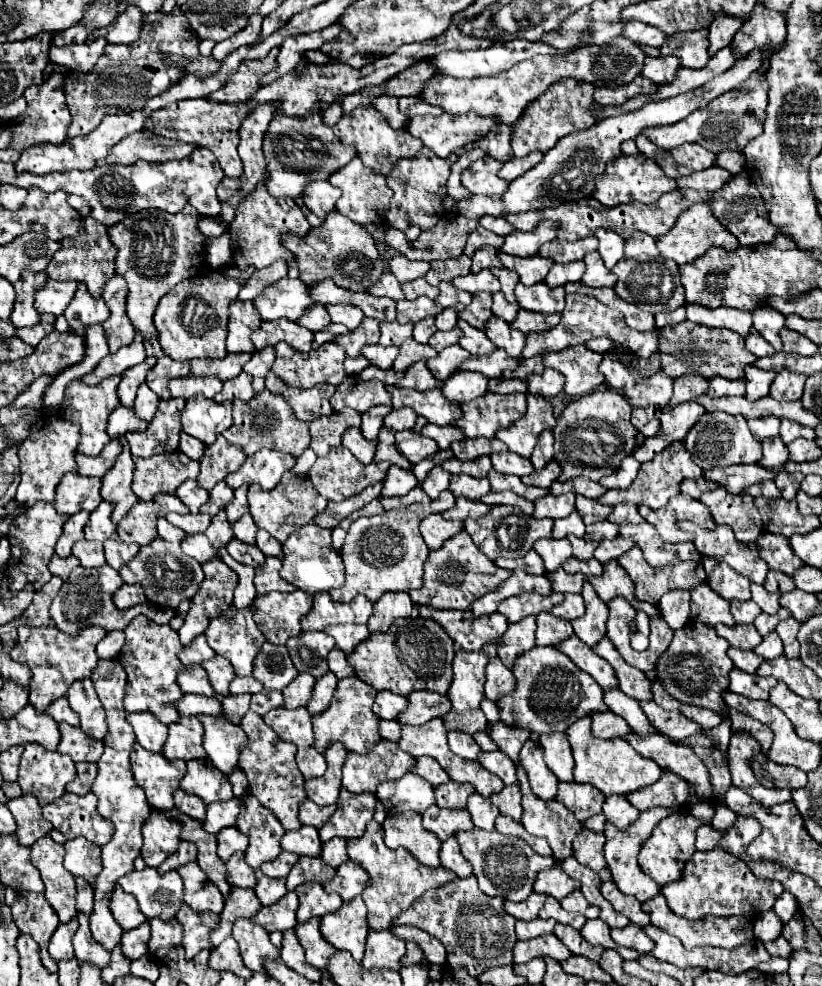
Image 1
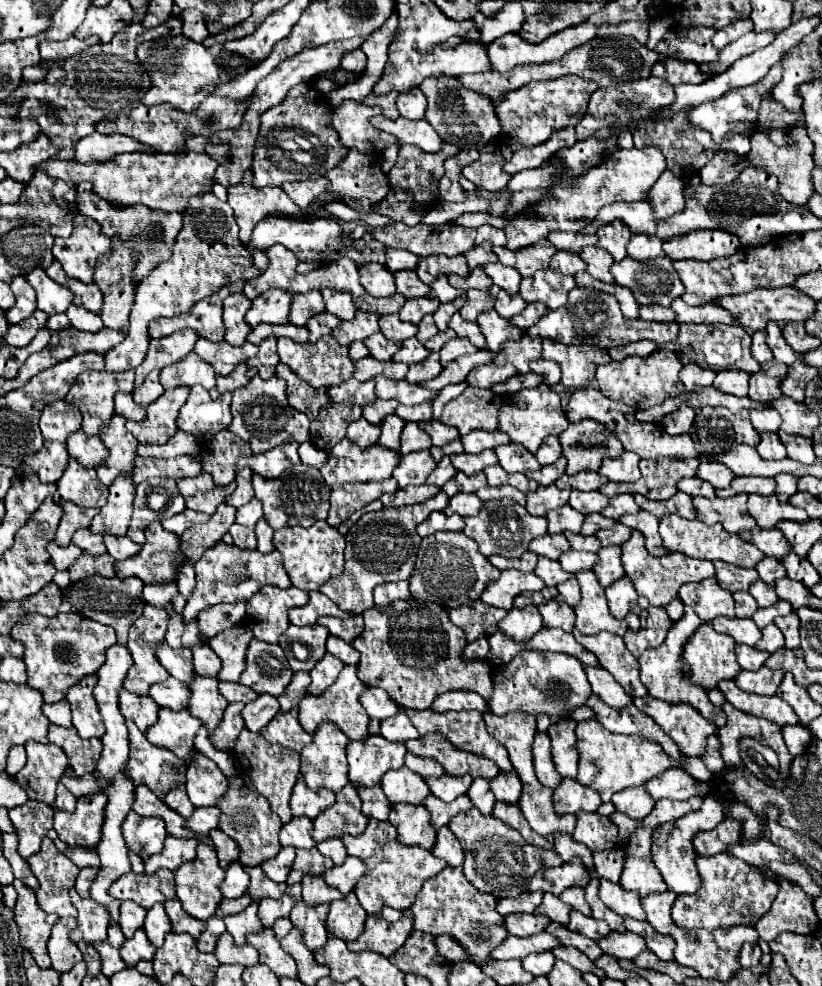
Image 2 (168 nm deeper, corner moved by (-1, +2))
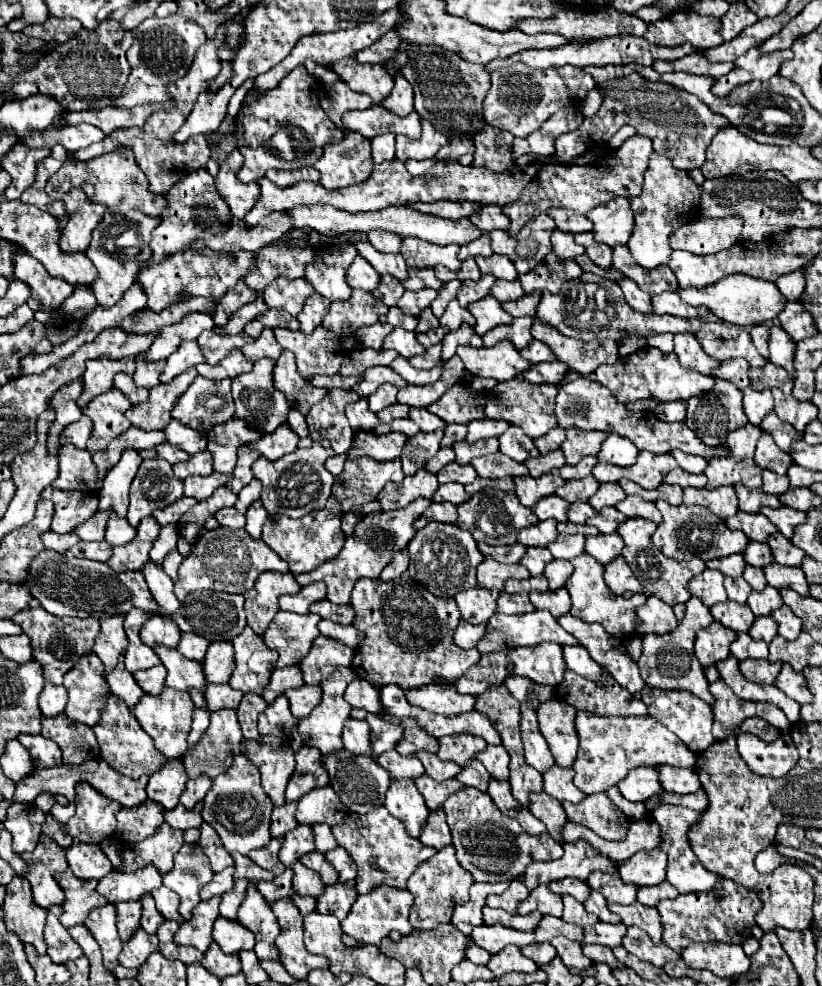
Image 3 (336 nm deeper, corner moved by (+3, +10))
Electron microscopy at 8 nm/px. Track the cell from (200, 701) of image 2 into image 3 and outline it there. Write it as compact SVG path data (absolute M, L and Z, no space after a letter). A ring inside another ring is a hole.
M158 646L158 650L154 650L162 664L168 668L168 676L166 676L166 686L176 688L176 690L206 690L206 678L202 672L202 664L200 662L190 662L188 658L182 658L182 654L178 654L178 650L166 650L162 646Z

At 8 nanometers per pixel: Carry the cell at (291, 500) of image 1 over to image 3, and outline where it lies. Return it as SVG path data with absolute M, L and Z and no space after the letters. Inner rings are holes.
M314 444L308 450L294 450L280 458L278 462L266 462L266 458L258 458L252 464L254 476L262 482L262 504L266 506L270 516L288 516L302 518L312 514L314 510L322 510L326 500L330 498L330 488L334 484L334 476L324 468L330 450L322 450L322 446Z

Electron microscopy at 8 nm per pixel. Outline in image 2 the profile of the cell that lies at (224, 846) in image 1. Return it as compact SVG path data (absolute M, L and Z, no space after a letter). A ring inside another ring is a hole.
M218 828L210 830L208 836L214 842L214 848L216 848L218 858L220 858L220 866L226 870L232 862L238 860L238 846L232 842L232 838L228 838L226 834L222 834L222 830L218 830Z

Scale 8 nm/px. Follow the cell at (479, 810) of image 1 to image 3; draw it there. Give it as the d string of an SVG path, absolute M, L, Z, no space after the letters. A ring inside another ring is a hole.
M474 760L474 762L470 762L470 766L462 768L462 772L458 774L456 780L460 780L464 786L472 786L472 788L486 792L488 782L490 782L490 774L486 774L486 770L482 770L482 762Z

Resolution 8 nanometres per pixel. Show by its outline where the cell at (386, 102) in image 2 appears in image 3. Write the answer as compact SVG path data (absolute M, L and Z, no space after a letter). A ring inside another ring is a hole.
M344 58L342 62L330 66L354 92L368 94L374 104L382 104L394 88L394 78L382 70L382 64L360 64L354 62L354 58Z

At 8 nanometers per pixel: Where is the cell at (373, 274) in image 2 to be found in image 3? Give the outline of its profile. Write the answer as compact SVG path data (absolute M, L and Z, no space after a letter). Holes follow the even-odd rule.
M356 256L352 266L350 266L350 270L346 272L346 280L350 282L352 288L360 288L360 290L372 292L378 286L380 274L376 272L376 268L368 260L364 260L362 256Z

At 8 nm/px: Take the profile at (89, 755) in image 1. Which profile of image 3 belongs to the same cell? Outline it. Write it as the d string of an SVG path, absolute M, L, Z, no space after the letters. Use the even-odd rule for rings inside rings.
M64 714L60 716L54 716L54 718L42 718L42 736L54 740L60 750L62 750L62 760L64 762L70 762L70 764L82 764L90 758L98 758L98 746L96 746L96 740L90 734L90 728L88 726L82 726L82 724L74 724L70 722Z

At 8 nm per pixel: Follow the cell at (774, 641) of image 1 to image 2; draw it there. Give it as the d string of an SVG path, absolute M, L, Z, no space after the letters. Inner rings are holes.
M770 624L770 626L766 626L766 628L762 630L762 638L758 640L756 648L758 648L758 650L766 650L766 652L770 652L770 654L776 652L776 650L780 650L780 648L784 648L784 636L782 636L782 632L778 630L776 624Z

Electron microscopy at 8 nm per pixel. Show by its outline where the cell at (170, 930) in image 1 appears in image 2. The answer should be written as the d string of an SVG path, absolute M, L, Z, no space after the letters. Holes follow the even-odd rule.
M162 904L158 906L152 906L148 910L148 916L146 916L146 922L144 922L144 932L148 934L148 940L160 948L162 942L164 942L164 936L172 930L172 924L170 924L170 918L164 910Z

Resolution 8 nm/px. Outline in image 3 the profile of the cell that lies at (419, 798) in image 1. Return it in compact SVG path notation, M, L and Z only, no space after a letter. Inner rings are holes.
M390 750L386 754L380 754L376 762L390 772L392 780L402 780L402 778L420 778L424 776L424 766L422 762L414 758L402 758L396 750Z

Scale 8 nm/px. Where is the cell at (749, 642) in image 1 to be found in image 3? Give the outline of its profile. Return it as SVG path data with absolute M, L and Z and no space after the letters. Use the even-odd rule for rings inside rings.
M726 600L724 604L716 604L714 608L710 608L710 612L716 622L720 622L722 626L734 632L748 632L756 618L746 604L738 604L730 600Z

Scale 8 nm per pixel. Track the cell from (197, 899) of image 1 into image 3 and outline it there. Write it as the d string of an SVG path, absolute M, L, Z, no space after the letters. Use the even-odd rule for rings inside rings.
M198 842L184 844L174 858L174 868L164 874L162 882L166 888L180 896L180 914L190 920L194 906L200 902L200 888L214 876L210 862Z

